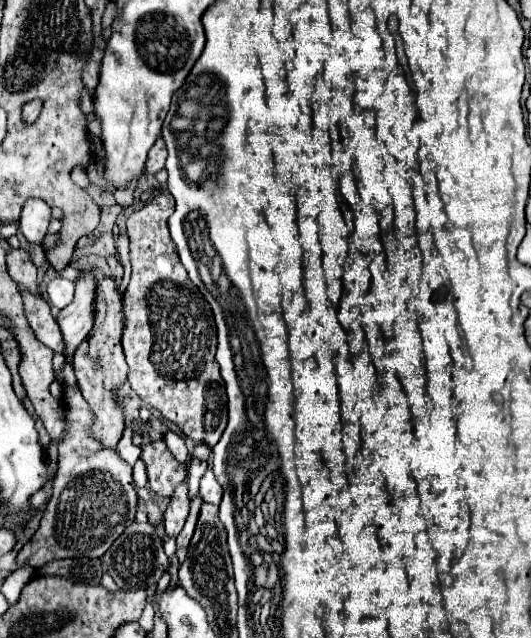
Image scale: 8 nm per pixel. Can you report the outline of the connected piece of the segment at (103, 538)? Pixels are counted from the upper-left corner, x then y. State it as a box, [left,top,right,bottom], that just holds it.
[18,389,138,569]

